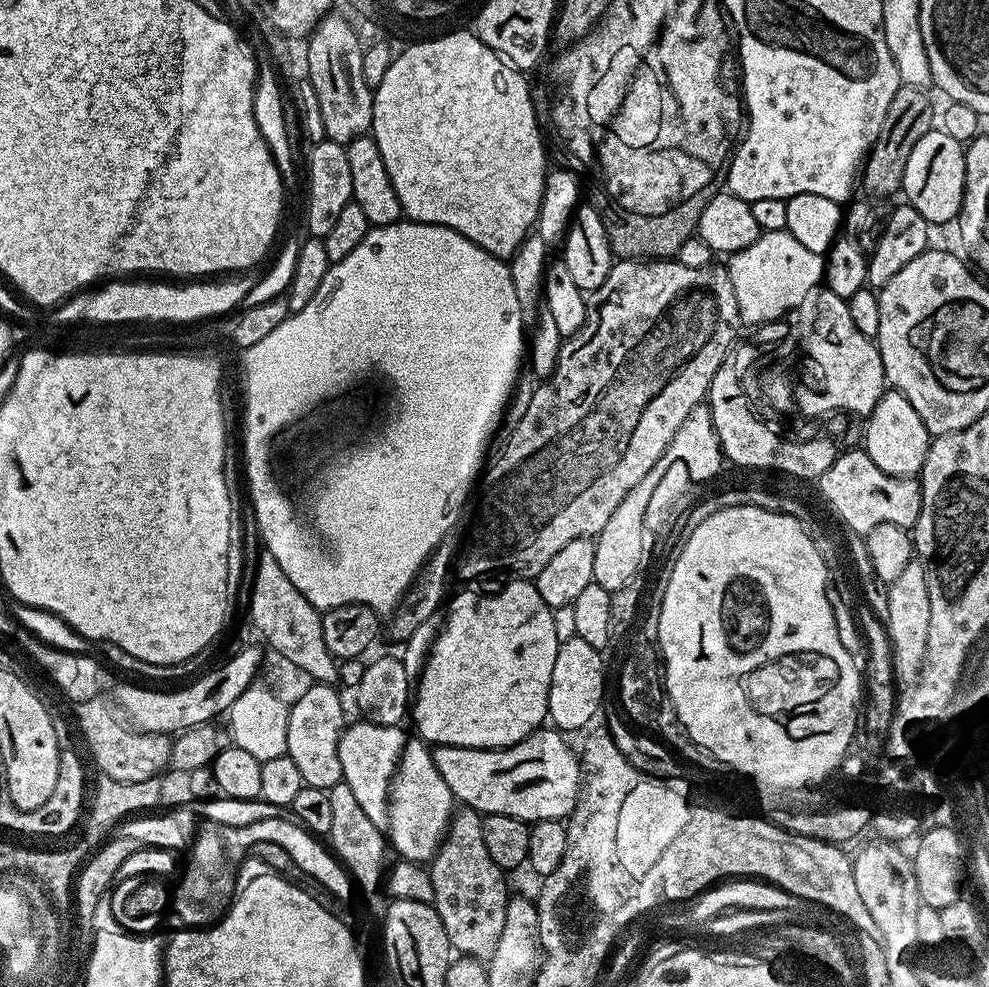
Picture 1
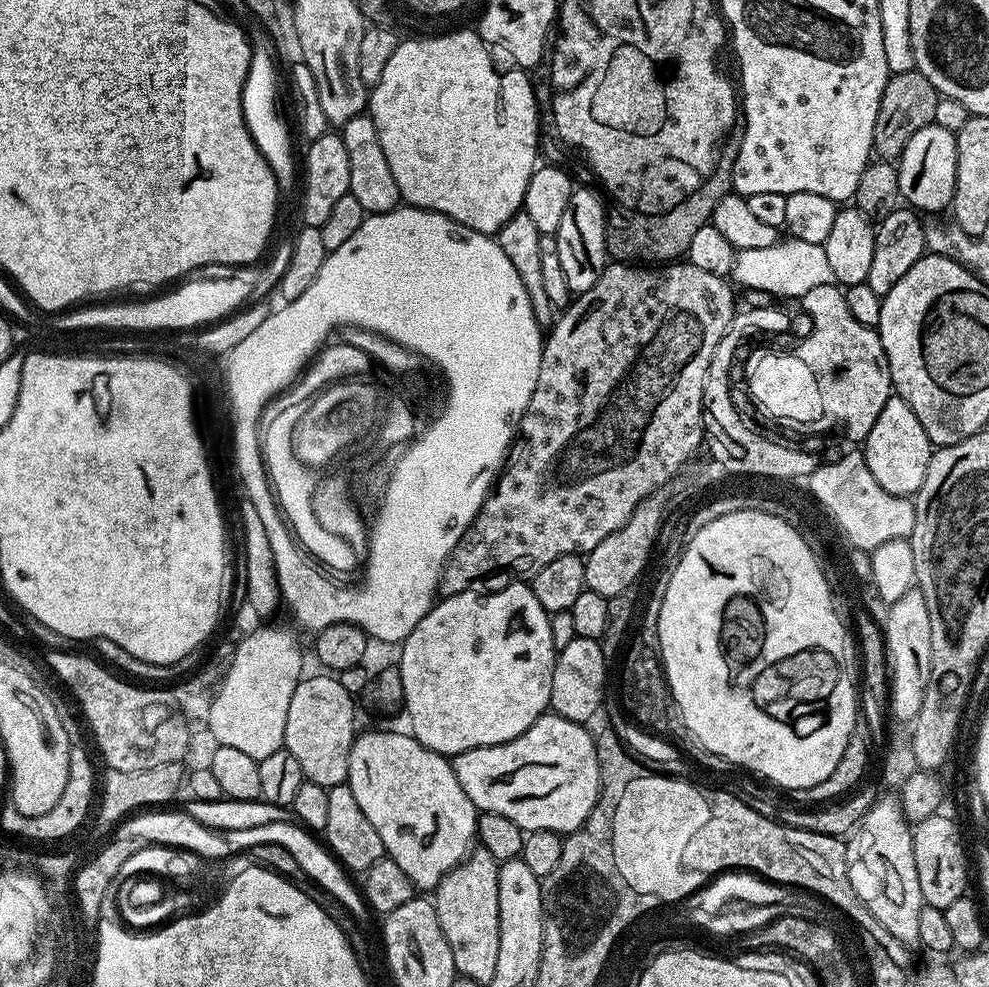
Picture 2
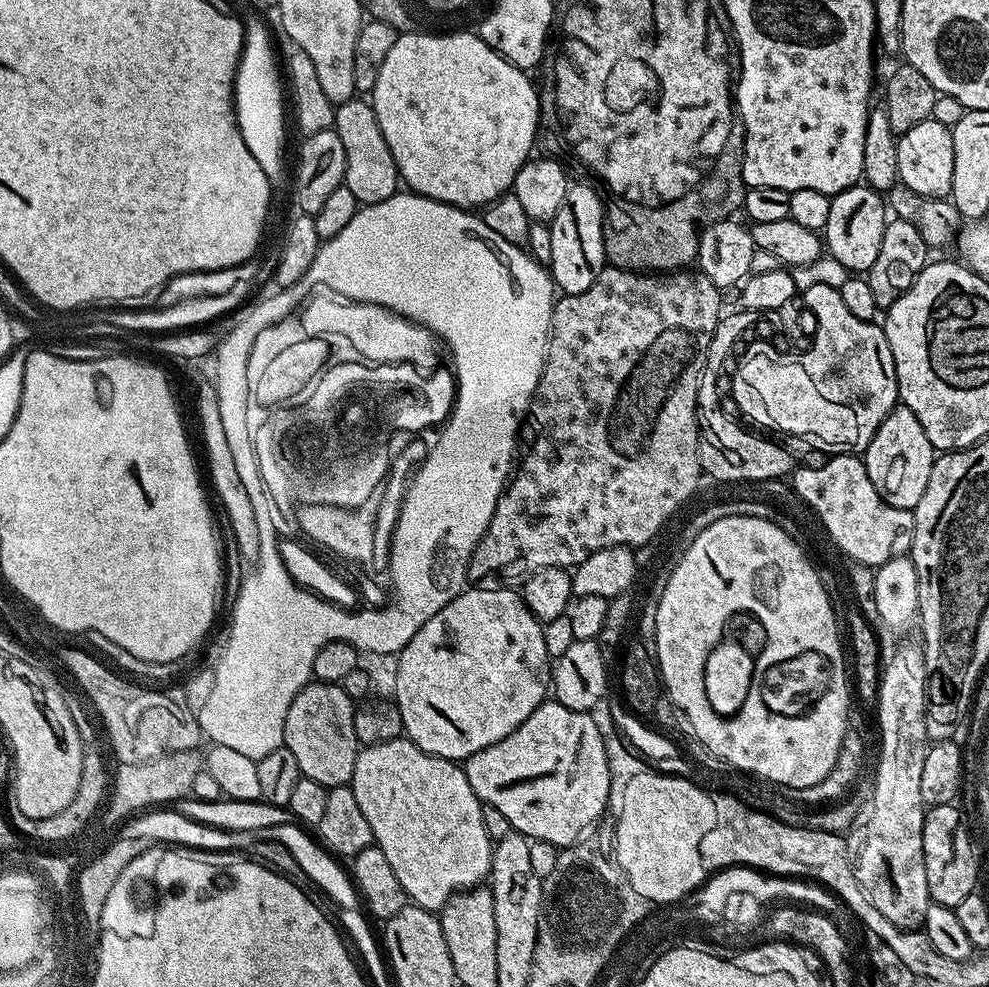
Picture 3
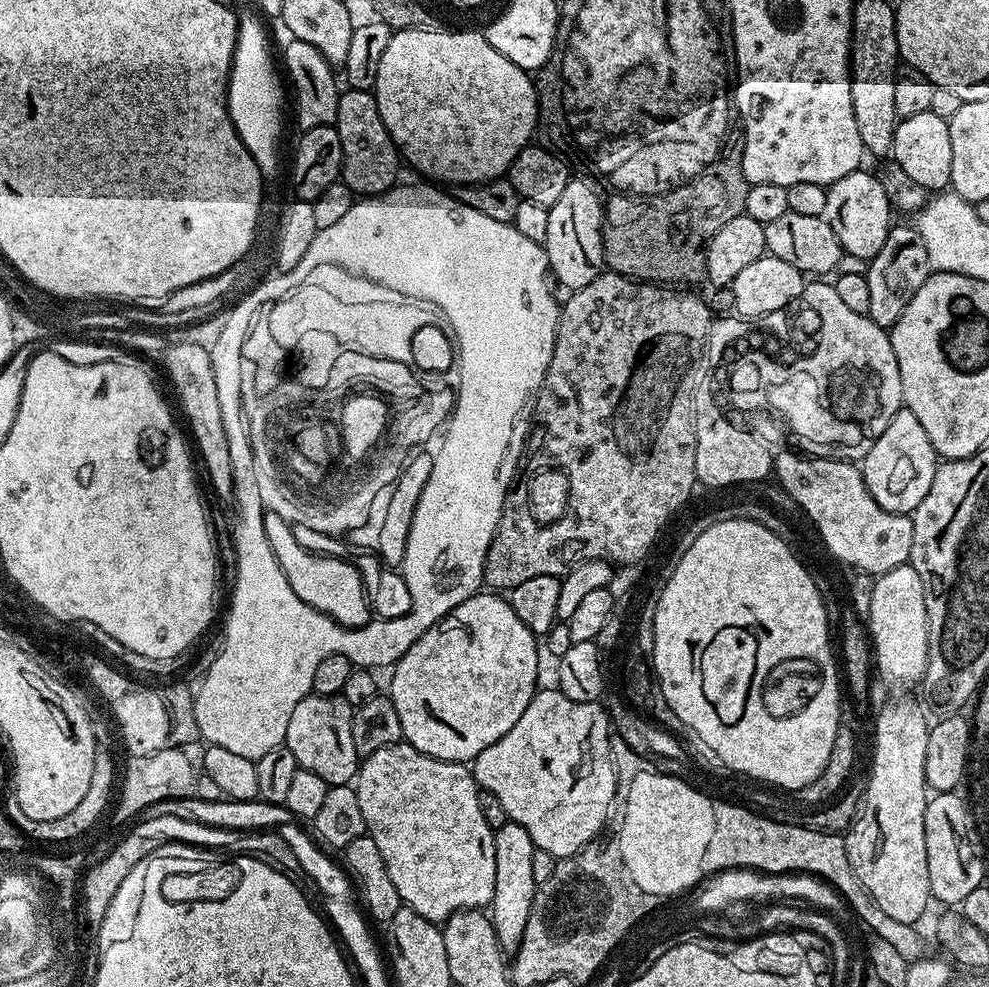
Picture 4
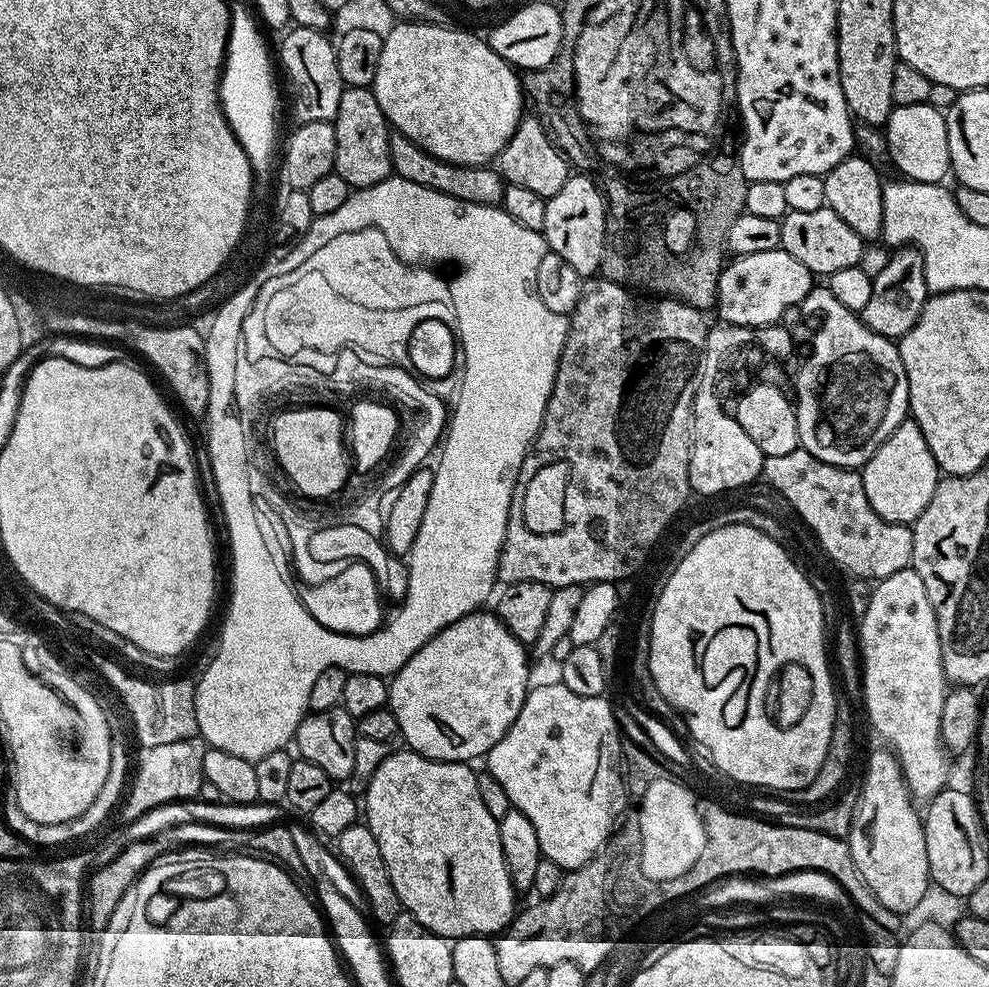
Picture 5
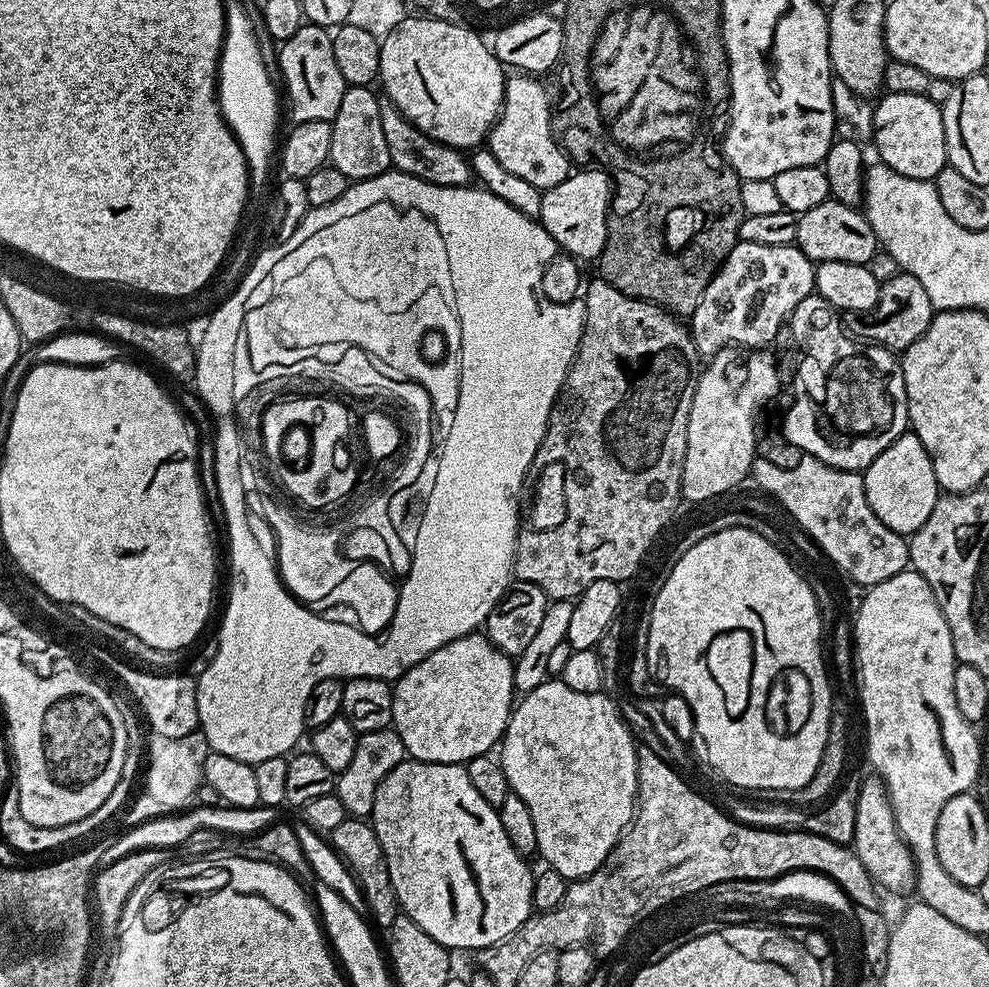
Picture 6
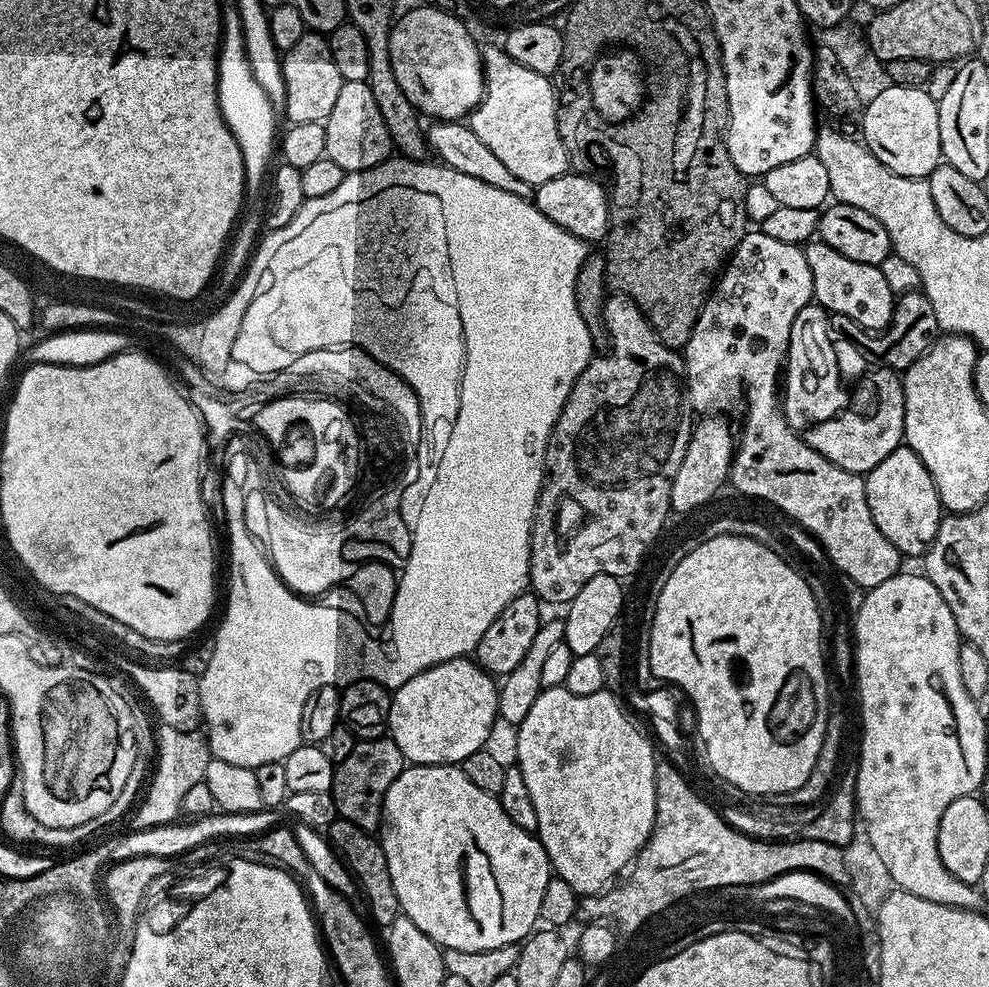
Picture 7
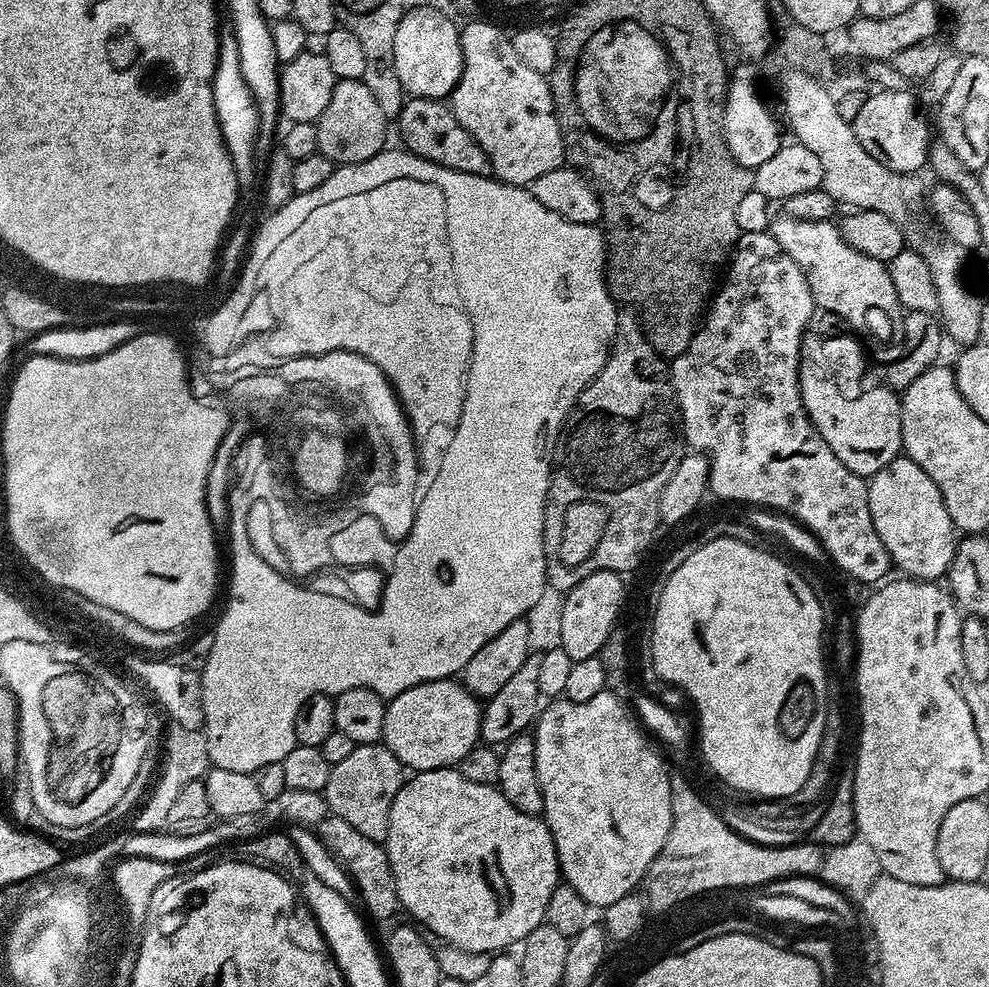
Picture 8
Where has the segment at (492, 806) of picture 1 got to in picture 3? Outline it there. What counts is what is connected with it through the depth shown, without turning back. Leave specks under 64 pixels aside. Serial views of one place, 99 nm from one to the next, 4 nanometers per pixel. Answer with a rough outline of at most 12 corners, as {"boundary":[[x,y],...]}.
{"boundary":[[555,698],[462,767],[529,841],[577,843],[614,792],[604,735]]}

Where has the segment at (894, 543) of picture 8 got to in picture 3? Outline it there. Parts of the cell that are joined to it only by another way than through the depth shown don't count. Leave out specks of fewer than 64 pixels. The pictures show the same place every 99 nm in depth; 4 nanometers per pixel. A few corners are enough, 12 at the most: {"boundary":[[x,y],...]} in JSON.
{"boundary":[[897,406],[862,453],[887,504],[914,510],[937,455]]}

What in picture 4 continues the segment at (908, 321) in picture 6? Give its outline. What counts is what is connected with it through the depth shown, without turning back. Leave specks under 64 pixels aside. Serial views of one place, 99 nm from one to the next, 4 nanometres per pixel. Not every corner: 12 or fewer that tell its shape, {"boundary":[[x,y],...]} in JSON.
{"boundary":[[911,223],[868,261],[870,310],[891,330],[933,271]]}

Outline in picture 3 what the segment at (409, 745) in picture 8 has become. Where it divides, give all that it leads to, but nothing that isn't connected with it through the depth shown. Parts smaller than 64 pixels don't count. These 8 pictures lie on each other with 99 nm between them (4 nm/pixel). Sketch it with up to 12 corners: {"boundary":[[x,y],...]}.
{"boundary":[[469,587],[398,653],[407,739],[457,762],[549,695],[544,629]]}

